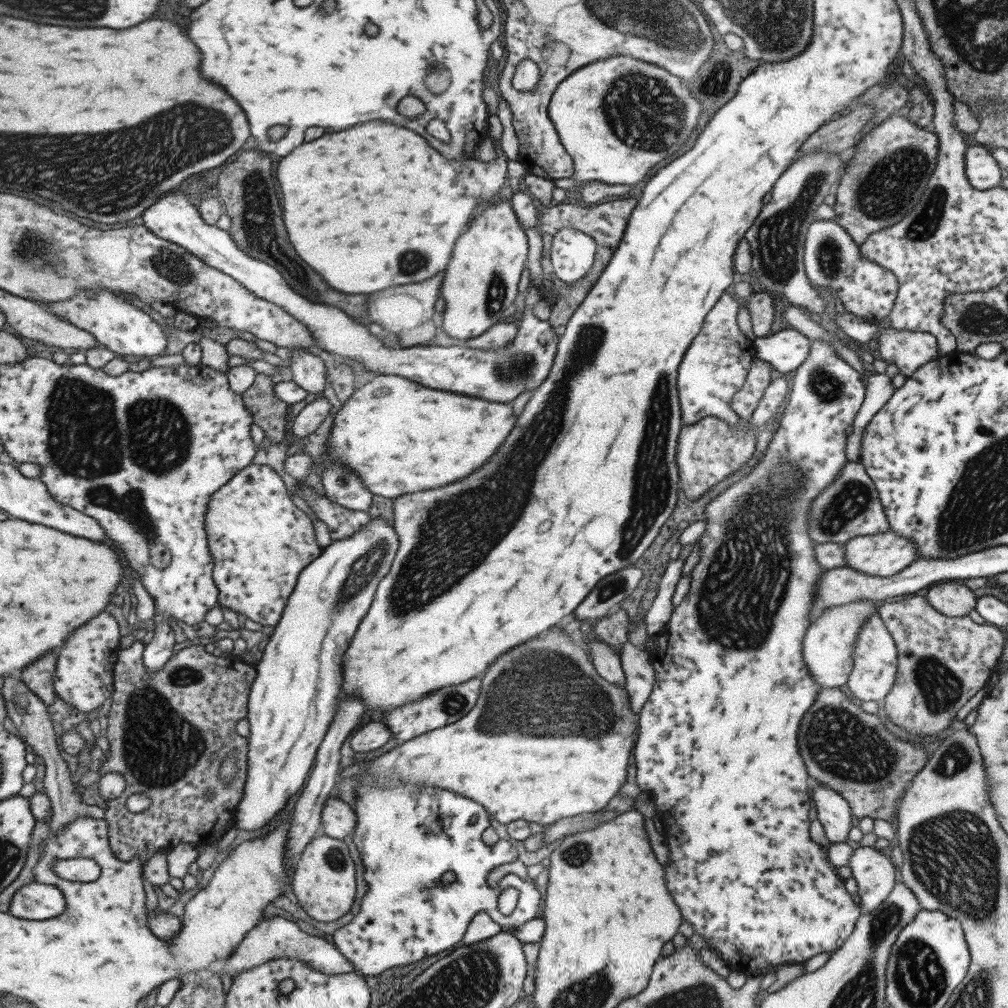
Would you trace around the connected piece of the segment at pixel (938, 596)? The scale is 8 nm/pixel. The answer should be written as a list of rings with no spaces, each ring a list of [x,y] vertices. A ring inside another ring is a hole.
[[[955,580],[939,582],[925,588],[925,600],[945,616],[965,616],[974,609],[973,591]]]

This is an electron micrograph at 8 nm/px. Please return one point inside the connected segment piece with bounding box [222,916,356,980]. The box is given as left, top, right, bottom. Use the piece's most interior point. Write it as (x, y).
(276, 937)

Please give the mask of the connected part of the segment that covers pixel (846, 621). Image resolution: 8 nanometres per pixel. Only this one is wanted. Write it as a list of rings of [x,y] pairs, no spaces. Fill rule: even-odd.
[[[856,600],[841,606],[824,608],[824,611],[814,617],[803,635],[802,661],[812,681],[820,688],[838,688],[845,684],[851,672],[851,651],[855,644],[856,634],[859,632],[865,619],[873,613],[875,600]]]

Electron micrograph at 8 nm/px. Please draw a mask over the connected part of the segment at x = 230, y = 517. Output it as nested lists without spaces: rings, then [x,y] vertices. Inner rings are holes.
[[[252,464],[239,471],[210,500],[205,524],[215,559],[214,581],[220,590],[219,603],[262,626],[276,627],[302,570],[323,554],[324,548],[315,536],[314,520],[293,504],[283,478],[267,465]]]

